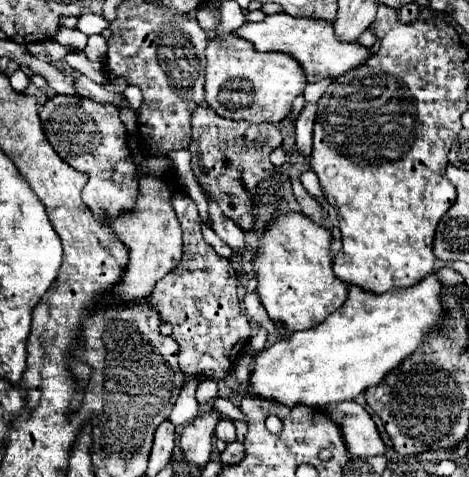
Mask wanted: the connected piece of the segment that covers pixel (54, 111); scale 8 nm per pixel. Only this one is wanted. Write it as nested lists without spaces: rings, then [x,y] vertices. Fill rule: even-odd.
[[[57,94],[39,108],[39,116],[55,152],[75,170],[89,174],[89,182],[83,188],[83,202],[91,208],[93,216],[101,224],[111,224],[121,214],[133,212],[139,188],[137,166],[127,144],[127,128],[119,118],[119,108],[81,96]]]

